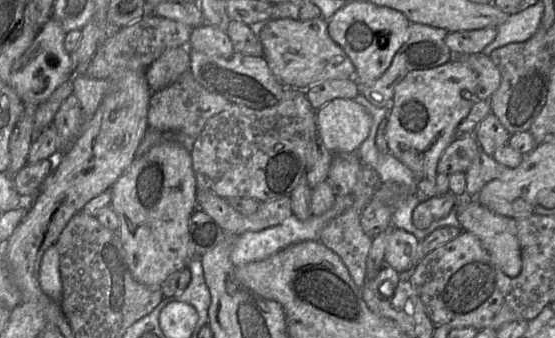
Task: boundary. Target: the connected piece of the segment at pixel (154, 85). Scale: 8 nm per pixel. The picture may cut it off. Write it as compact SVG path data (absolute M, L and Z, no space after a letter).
M189 42L181 47L169 49L147 67L146 78L152 93L166 87L181 74L189 71L191 49Z

